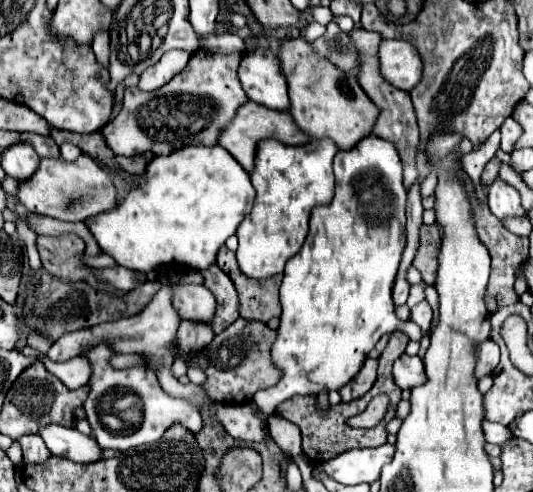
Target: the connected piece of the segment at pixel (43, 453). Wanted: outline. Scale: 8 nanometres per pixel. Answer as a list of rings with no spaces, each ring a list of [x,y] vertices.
[[[25,435],[23,439],[19,439],[21,447],[23,447],[23,458],[18,466],[21,471],[27,464],[45,463],[47,457],[51,457],[51,451],[47,449],[45,441],[39,435]]]

